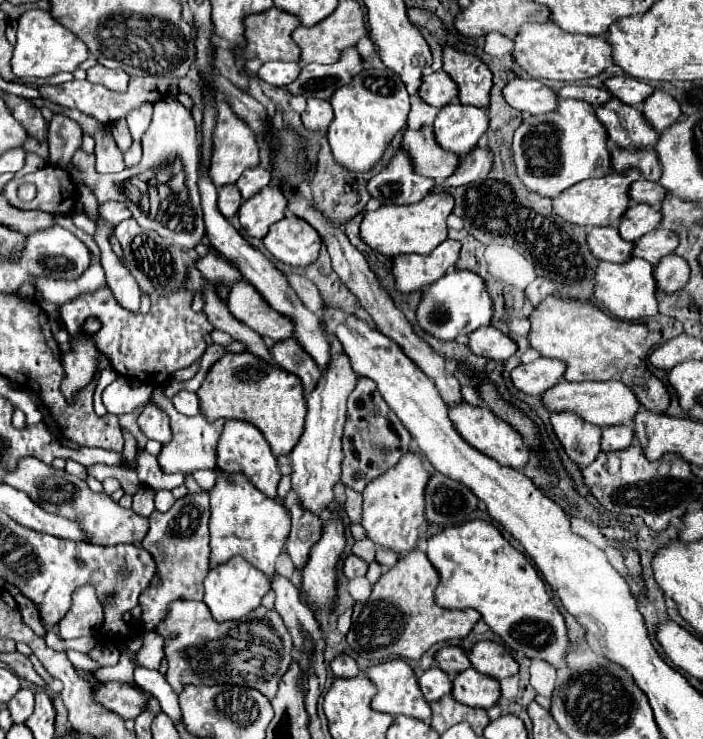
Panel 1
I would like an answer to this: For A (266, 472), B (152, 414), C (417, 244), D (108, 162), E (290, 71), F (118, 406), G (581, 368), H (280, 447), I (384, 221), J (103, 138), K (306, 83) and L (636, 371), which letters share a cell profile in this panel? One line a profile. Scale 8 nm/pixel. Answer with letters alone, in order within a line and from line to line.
A
B
C I
D J
E
F
G L
H
K

